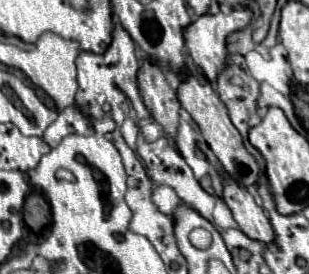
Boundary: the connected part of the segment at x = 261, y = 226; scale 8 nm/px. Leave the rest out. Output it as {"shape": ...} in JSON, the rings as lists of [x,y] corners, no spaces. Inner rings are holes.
{"shape":[[[225,179],[223,201],[233,211],[233,217],[237,221],[239,229],[247,237],[251,237],[267,247],[271,247],[271,243],[275,243],[275,231],[271,231],[271,221],[267,219],[263,209],[253,201],[253,197],[249,195],[247,189],[239,187],[231,179]]]}

